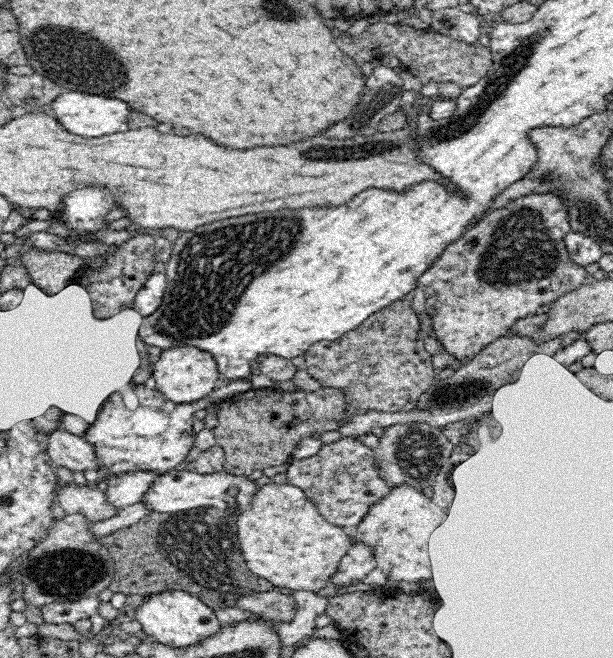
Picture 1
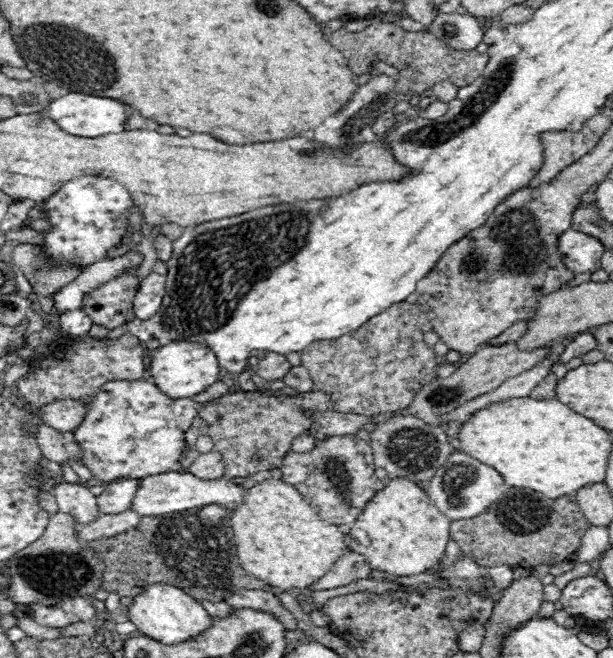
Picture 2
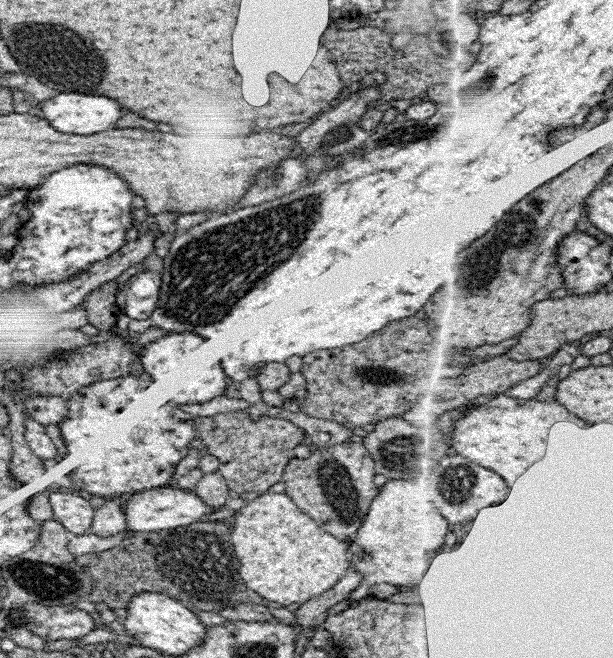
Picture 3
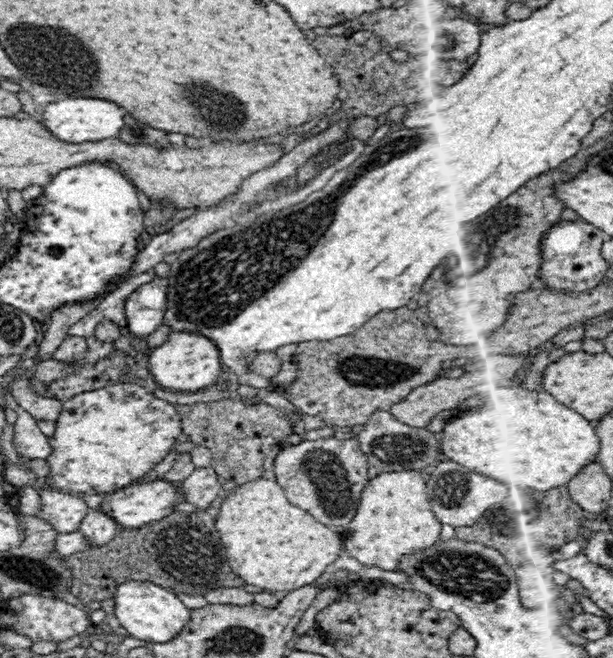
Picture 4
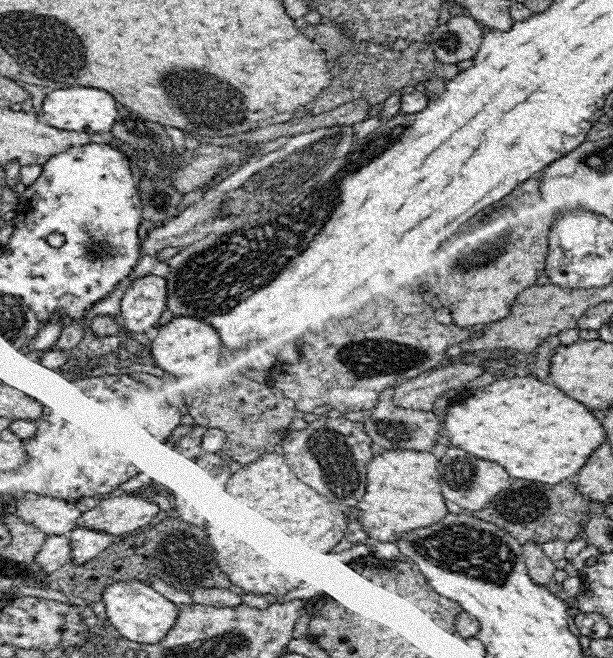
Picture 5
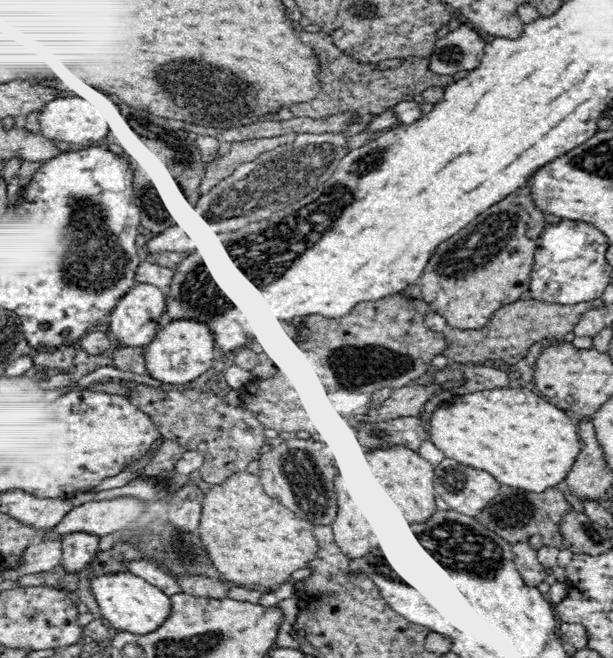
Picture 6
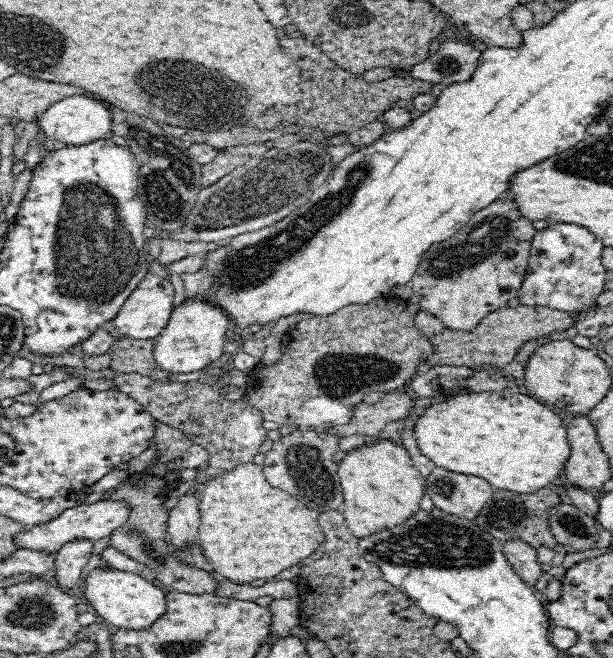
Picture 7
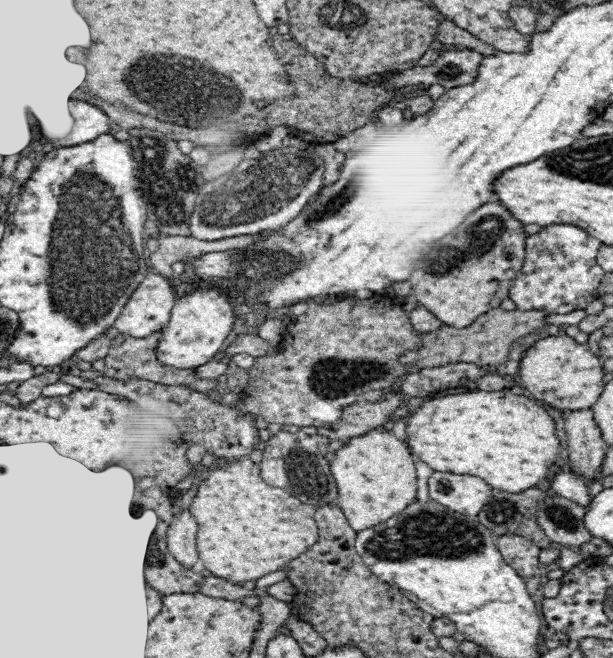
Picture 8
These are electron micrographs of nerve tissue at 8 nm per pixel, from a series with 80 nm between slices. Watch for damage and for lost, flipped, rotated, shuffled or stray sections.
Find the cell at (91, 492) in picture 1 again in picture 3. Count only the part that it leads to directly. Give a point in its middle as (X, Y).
(75, 512)

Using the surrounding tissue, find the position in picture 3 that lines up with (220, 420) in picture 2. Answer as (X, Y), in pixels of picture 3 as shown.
(226, 435)

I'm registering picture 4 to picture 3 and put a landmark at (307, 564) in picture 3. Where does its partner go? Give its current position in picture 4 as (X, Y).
(301, 553)

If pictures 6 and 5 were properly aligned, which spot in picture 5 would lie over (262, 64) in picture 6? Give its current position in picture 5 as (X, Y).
(254, 66)

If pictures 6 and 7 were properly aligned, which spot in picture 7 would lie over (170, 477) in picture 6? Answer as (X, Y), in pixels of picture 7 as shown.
(175, 473)

